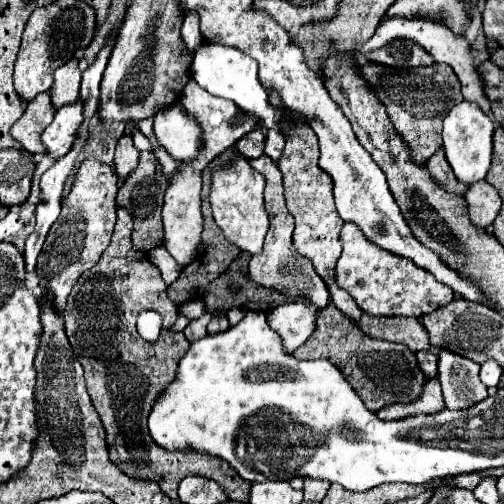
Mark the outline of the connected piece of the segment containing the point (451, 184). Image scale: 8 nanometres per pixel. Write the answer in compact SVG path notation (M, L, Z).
M436 150L434 156L426 162L428 172L432 174L432 178L448 192L456 192L456 194L466 194L468 188L464 188L462 182L456 182L456 176L452 174L452 168L448 166L446 158L444 158L444 150Z

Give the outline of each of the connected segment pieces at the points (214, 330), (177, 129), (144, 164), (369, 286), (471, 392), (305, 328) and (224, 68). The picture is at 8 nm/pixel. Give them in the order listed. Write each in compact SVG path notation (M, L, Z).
M222 314L222 316L214 316L208 324L208 334L218 334L218 332L224 332L228 330L230 324L228 324L228 318Z
M180 104L154 114L154 134L158 144L178 162L190 162L202 144L200 126Z
M140 152L140 164L132 174L124 180L124 184L118 190L118 206L126 208L132 218L134 218L134 228L132 228L132 242L134 246L148 254L152 248L160 246L164 242L164 228L162 228L162 218L160 218L160 208L162 208L162 198L168 188L168 178L162 174L162 168L152 152Z
M346 222L340 232L340 242L344 246L342 256L336 266L338 284L356 300L362 312L370 316L414 316L420 318L424 314L434 312L440 306L446 306L454 292L440 284L430 272L420 270L408 258L390 254L376 244L368 242L364 234L360 234L358 226Z
M440 350L438 356L438 380L448 410L470 408L488 396L486 386L478 378L480 364L448 350Z
M306 302L282 304L268 312L268 324L282 336L284 348L294 352L302 346L316 328L318 308Z
M202 42L202 46L196 50L196 56L194 56L191 66L191 74L192 79L211 95L228 98L228 100L236 102L240 106L240 110L244 110L248 114L256 114L262 120L264 128L280 130L282 126L288 126L282 120L282 112L278 112L278 110L274 110L274 106L270 106L268 94L266 94L264 86L260 86L256 60L252 56L244 54L242 50L232 48L232 46Z

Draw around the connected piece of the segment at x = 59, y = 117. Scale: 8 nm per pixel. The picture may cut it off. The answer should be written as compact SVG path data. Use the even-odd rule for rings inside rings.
M78 100L72 106L62 106L60 110L56 110L52 124L42 134L42 142L46 144L48 154L54 158L62 158L64 154L68 154L68 150L72 150L78 138L82 124L84 124L82 100Z

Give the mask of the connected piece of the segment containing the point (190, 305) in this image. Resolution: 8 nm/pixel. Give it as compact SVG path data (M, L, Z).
M186 302L180 306L178 314L186 316L188 320L196 320L206 312L206 305L204 302Z

